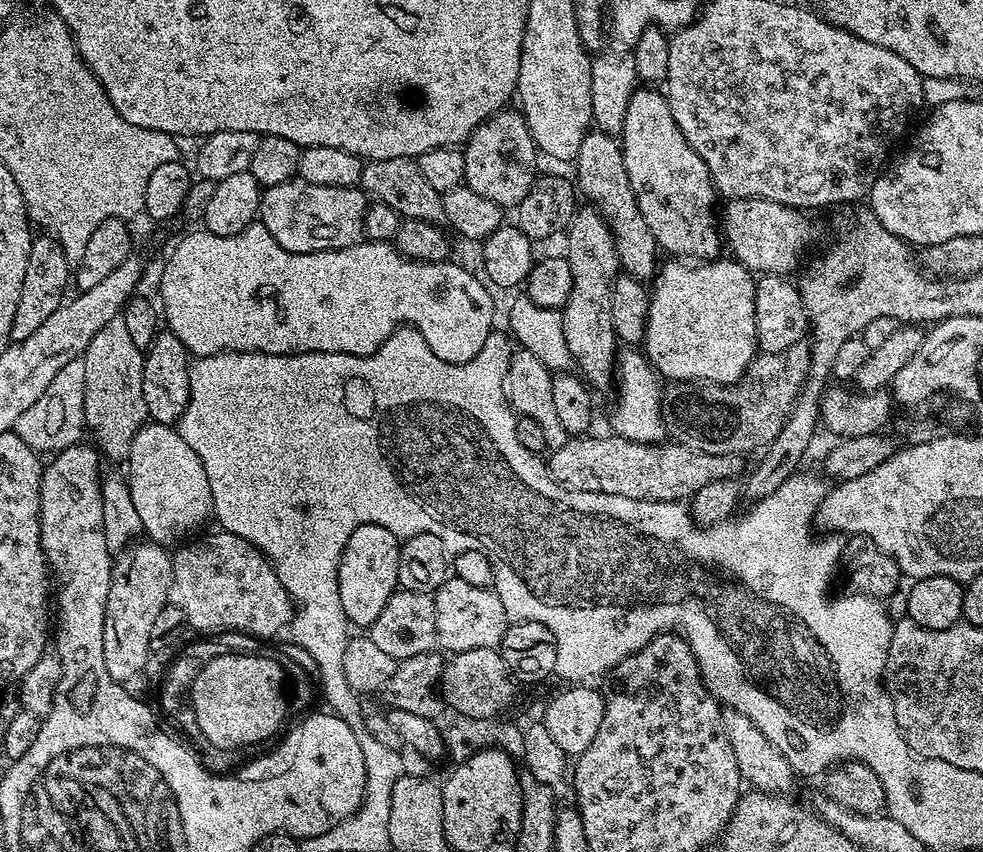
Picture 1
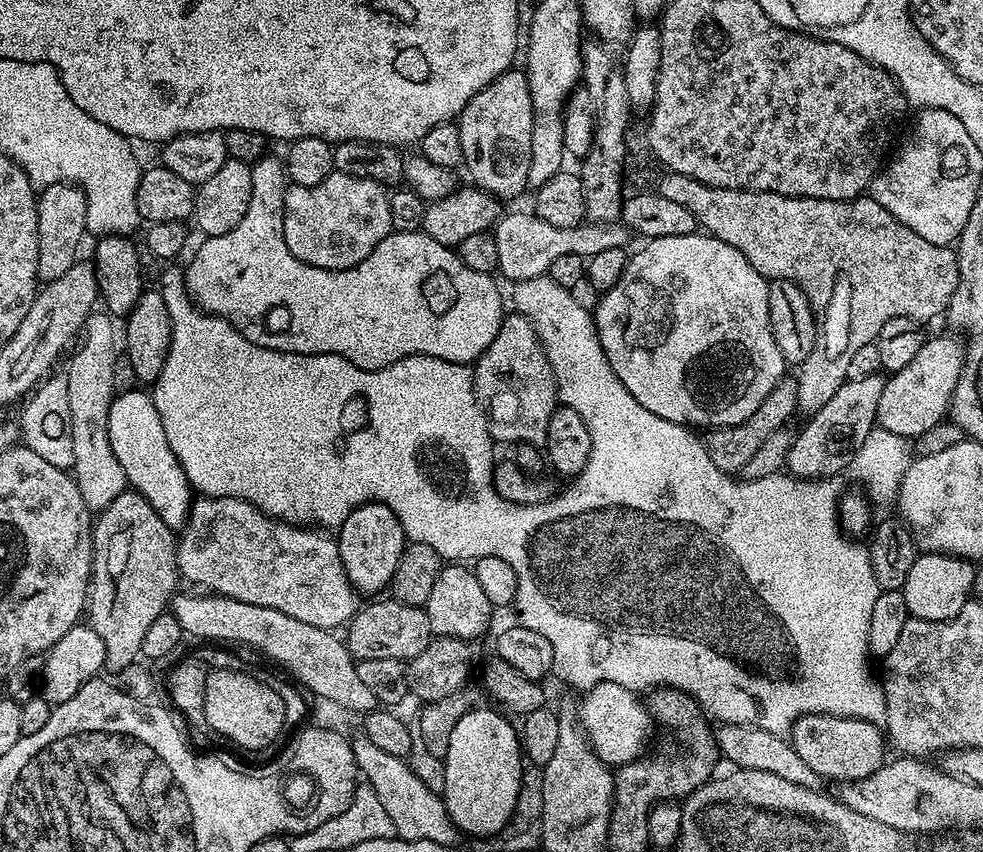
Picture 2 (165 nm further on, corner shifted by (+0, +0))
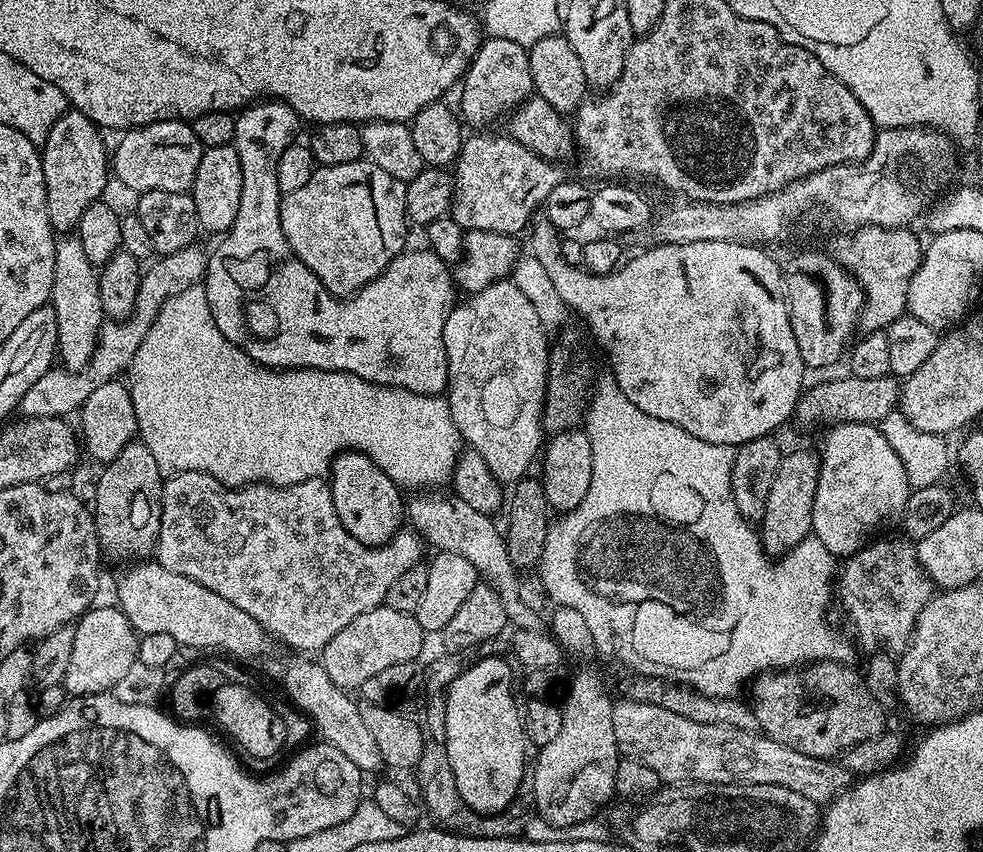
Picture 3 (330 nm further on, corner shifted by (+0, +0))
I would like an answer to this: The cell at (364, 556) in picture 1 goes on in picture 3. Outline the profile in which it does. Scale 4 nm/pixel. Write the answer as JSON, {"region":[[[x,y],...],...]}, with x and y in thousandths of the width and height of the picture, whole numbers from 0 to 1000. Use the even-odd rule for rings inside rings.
{"region":[[[352,529],[338,542],[336,550],[340,599],[352,622],[374,643],[397,637],[413,615],[413,587],[409,575],[372,533]]]}

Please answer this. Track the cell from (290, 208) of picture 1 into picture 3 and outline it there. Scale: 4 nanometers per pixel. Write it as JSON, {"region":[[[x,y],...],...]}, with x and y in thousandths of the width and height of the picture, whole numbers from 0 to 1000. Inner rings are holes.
{"region":[[[372,185],[352,190],[348,195],[326,195],[319,204],[315,204],[315,214],[311,214],[303,223],[288,227],[285,236],[285,259],[287,261],[287,275],[291,275],[291,284],[295,284],[299,298],[321,323],[323,331],[328,331],[328,336],[332,336],[332,340],[336,340],[338,347],[347,350],[360,347],[363,343],[367,343],[376,330],[390,322],[400,303],[412,295],[411,281],[415,277],[415,268],[417,269],[417,259],[413,251],[413,216],[405,209],[397,209],[393,200],[380,195],[380,190]]]}

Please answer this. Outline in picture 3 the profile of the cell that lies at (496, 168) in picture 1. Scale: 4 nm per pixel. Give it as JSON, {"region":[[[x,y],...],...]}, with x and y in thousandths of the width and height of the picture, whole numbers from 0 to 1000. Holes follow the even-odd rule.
{"region":[[[496,45],[489,50],[484,67],[476,75],[476,83],[470,90],[467,133],[473,147],[481,146],[481,151],[492,153],[504,143],[512,142],[529,123],[542,112],[539,92],[539,68],[537,58],[519,49],[515,45]]]}

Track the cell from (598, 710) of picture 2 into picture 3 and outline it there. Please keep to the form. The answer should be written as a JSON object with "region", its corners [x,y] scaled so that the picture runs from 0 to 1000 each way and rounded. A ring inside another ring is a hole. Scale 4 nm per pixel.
{"region":[[[638,819],[632,820],[625,833],[625,866],[629,871],[632,884],[640,892],[653,894],[653,899],[661,899],[665,908],[669,908],[672,918],[680,923],[690,920],[754,920],[755,923],[800,923],[800,927],[808,927],[829,944],[841,946],[851,939],[858,930],[863,928],[869,919],[868,907],[849,891],[828,890],[816,885],[812,880],[804,880],[804,876],[796,876],[796,871],[787,871],[782,864],[772,858],[760,859],[747,857],[745,852],[727,850],[714,852],[714,847],[702,847],[702,843],[693,843],[683,833],[673,833],[671,826],[658,826]]]}

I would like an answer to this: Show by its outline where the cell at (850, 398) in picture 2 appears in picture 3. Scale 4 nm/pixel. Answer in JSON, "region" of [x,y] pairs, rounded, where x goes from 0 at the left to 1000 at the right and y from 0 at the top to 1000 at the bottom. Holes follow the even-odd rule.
{"region":[[[829,529],[806,531],[795,539],[783,585],[779,585],[779,603],[771,612],[771,628],[782,654],[792,655],[805,648],[812,636],[826,628],[828,580],[832,577],[834,538]]]}

